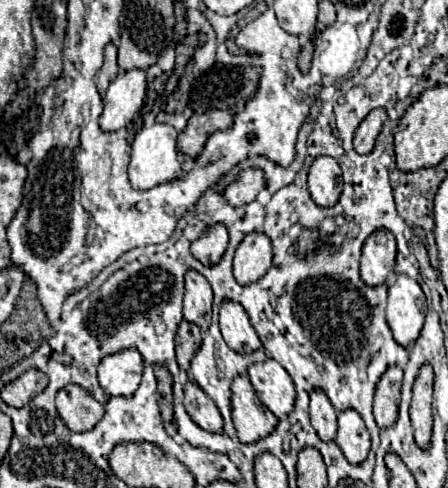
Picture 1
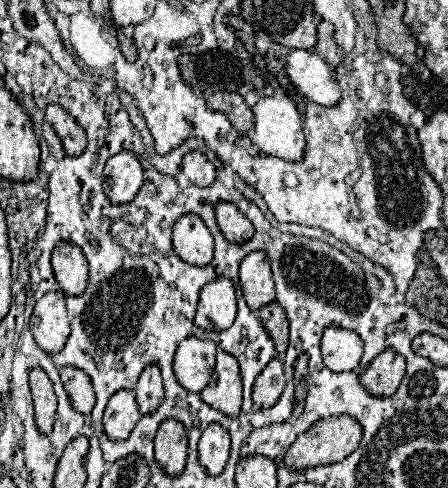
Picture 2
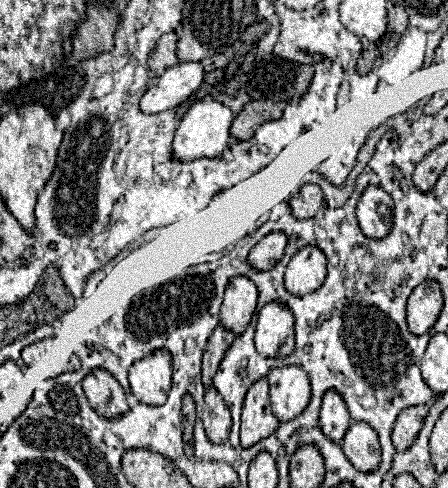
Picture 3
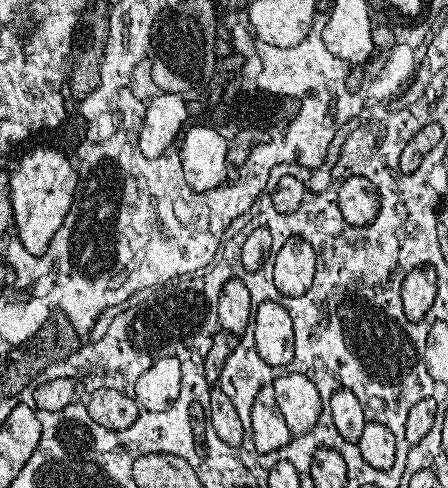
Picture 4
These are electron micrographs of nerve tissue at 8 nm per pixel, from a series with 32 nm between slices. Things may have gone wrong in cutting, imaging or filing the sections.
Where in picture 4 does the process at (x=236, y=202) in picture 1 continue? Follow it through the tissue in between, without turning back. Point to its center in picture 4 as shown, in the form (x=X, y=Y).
(x=287, y=195)

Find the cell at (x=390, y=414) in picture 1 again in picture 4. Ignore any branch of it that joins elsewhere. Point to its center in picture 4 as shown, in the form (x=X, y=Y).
(x=421, y=418)

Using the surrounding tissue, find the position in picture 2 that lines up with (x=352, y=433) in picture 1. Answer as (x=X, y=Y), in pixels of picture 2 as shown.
(x=119, y=415)

